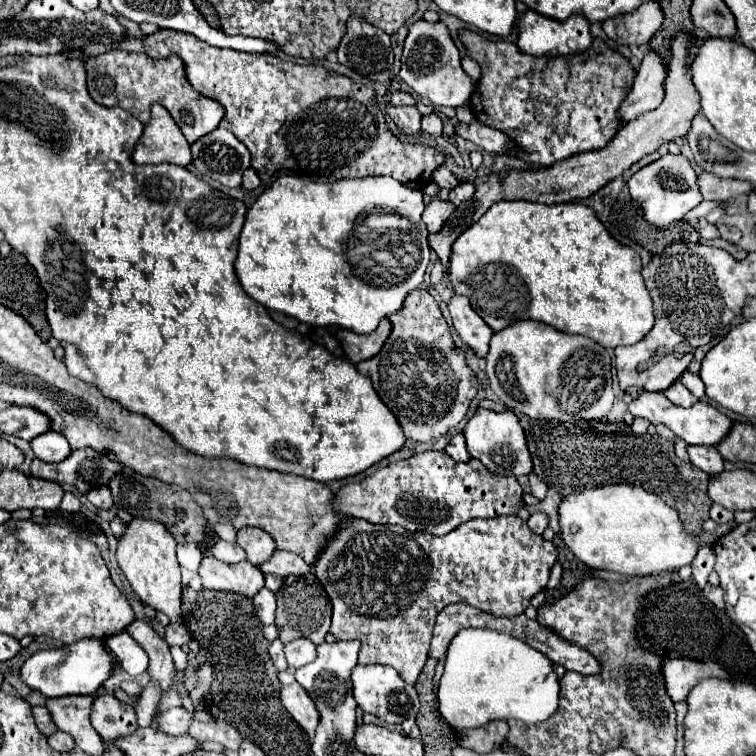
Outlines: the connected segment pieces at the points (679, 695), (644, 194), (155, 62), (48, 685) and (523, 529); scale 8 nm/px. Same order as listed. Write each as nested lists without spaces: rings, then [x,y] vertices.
[[[665,659],[663,661],[663,679],[667,683],[667,693],[673,699],[673,703],[685,701],[693,685],[709,677],[731,679],[731,675],[713,661],[707,661],[707,663],[691,661],[691,659]]]
[[[669,153],[653,163],[649,163],[647,167],[639,169],[627,181],[627,185],[629,185],[631,197],[643,207],[645,219],[659,229],[665,229],[667,225],[681,221],[685,213],[689,213],[693,207],[697,207],[703,201],[703,195],[697,187],[697,173],[685,155]]]
[[[115,49],[97,57],[89,57],[85,61],[85,69],[89,95],[99,105],[121,107],[145,125],[149,121],[151,105],[161,103],[171,113],[175,123],[181,127],[189,143],[211,133],[225,115],[225,109],[217,101],[203,97],[191,87],[191,83],[185,77],[187,73],[183,69],[183,61],[175,55],[169,59],[151,59],[145,57],[145,53],[129,53]]]
[[[83,639],[61,649],[37,651],[31,655],[21,667],[21,679],[31,687],[41,691],[45,697],[61,697],[61,695],[93,695],[109,677],[113,675],[113,657],[103,641],[99,639]]]
[[[517,515],[471,519],[443,537],[407,533],[407,529],[397,525],[373,525],[363,519],[351,519],[319,555],[315,577],[323,583],[333,603],[331,633],[343,641],[361,641],[361,665],[389,665],[397,669],[403,681],[413,685],[429,657],[435,617],[445,605],[467,603],[497,617],[521,615],[531,605],[531,597],[545,589],[555,563],[557,549],[553,541],[545,541],[543,535],[533,533]]]

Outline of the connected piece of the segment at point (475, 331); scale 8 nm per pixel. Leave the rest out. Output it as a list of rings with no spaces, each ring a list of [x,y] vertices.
[[[453,295],[449,301],[449,313],[453,319],[453,327],[463,343],[469,345],[479,357],[485,357],[493,331],[487,329],[485,321],[471,309],[467,297]]]

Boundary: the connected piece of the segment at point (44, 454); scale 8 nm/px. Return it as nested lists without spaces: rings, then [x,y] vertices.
[[[47,431],[47,433],[41,433],[39,437],[31,439],[31,449],[33,449],[35,457],[45,463],[59,463],[71,453],[67,439],[55,431]]]

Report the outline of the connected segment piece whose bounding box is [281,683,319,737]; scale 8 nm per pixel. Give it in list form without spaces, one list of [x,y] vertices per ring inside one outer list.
[[[283,685],[281,687],[281,703],[291,713],[291,717],[307,731],[309,737],[315,735],[315,727],[319,723],[319,713],[315,709],[315,703],[307,695],[307,691],[299,685]]]

